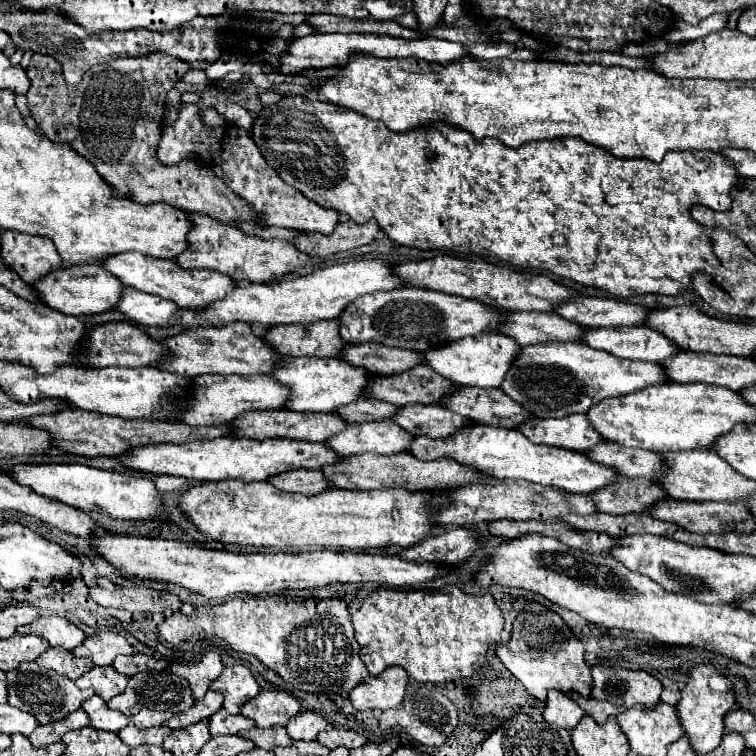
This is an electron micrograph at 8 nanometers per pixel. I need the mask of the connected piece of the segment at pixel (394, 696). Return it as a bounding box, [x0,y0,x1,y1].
[349,667,409,711]

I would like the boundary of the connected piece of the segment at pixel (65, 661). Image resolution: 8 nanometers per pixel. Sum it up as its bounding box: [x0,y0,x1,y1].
[35,647,93,681]

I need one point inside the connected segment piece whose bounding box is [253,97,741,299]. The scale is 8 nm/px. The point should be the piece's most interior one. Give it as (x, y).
(622, 225)

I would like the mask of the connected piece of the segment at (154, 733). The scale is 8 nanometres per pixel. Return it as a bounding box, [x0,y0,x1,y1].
[117,725,171,749]

